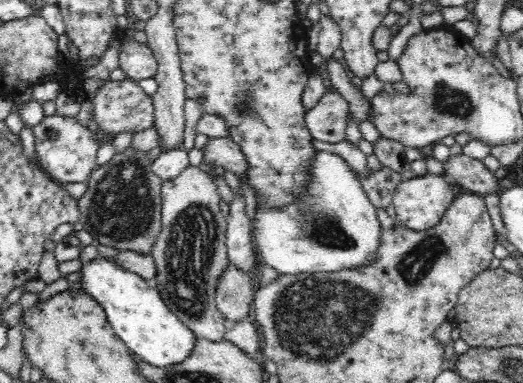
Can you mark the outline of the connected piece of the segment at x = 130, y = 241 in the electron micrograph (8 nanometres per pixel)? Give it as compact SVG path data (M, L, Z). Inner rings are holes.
M128 147L121 153L116 153L111 160L98 167L88 178L88 188L79 198L78 206L80 218L77 224L89 233L96 243L112 246L116 250L133 250L140 254L151 252L158 234L161 232L161 186L164 181L152 172L148 159L148 152L136 152L135 148Z

